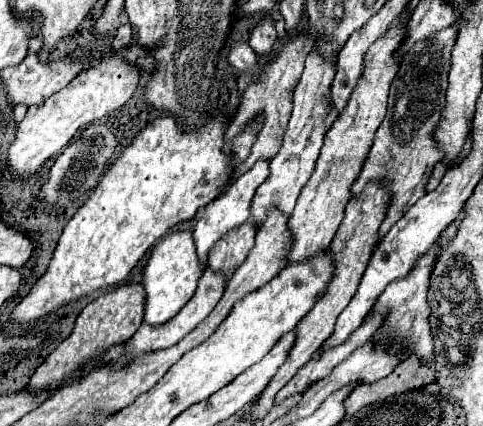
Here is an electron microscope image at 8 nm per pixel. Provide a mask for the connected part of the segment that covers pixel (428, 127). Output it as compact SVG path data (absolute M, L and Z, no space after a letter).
M447 27L437 35L419 41L401 61L397 75L393 77L389 91L389 107L383 123L375 133L373 147L363 163L363 169L357 181L351 185L351 199L361 197L363 189L369 183L379 183L389 193L389 207L385 219L379 227L379 241L389 233L389 229L407 213L407 209L425 195L427 181L431 177L431 169L441 161L443 153L435 149L431 139L431 131L439 121L439 111L445 105L445 89L447 89L447 71L451 49L457 39L457 31Z

